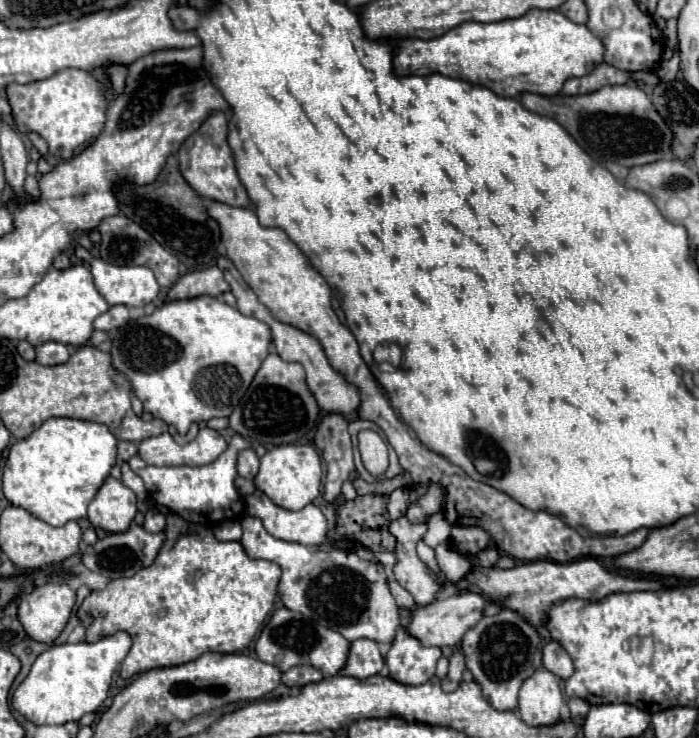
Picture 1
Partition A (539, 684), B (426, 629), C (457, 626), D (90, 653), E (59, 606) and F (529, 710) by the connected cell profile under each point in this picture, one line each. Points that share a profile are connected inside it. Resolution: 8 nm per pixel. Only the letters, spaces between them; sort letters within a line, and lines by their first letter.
A F
B C
D
E

